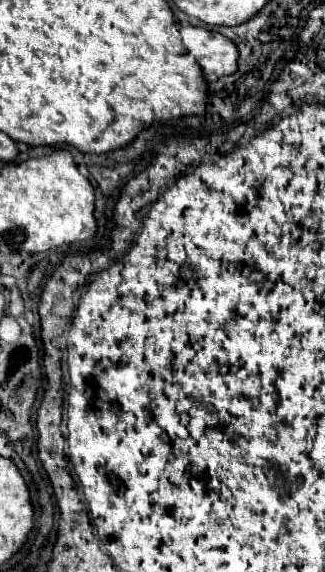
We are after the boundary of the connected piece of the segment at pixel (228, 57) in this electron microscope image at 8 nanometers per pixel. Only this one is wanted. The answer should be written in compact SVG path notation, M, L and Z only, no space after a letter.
M179 23L178 30L188 54L196 58L206 76L214 74L216 78L222 78L236 72L240 52L230 38L208 28L183 27Z

